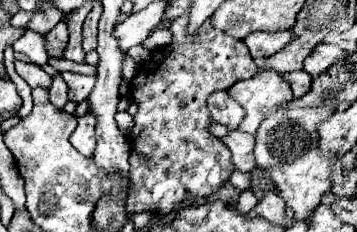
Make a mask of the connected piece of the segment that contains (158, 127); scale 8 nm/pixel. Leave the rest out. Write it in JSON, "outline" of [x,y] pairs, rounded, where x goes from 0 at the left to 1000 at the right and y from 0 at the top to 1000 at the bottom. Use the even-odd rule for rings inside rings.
{"outline":[[[524,69],[496,78],[479,103],[485,181],[451,216],[434,216],[423,259],[389,284],[384,328],[367,345],[367,422],[389,448],[378,509],[378,552],[367,569],[367,784],[373,828],[361,836],[350,888],[356,914],[401,914],[401,905],[440,905],[451,922],[479,914],[485,897],[501,897],[507,871],[563,862],[597,828],[608,828],[625,784],[641,767],[647,741],[647,655],[630,638],[625,603],[597,586],[585,560],[602,543],[602,517],[591,517],[580,422],[608,388],[641,388],[664,345],[697,336],[720,310],[720,276],[709,267],[692,198],[681,172],[658,172],[641,147],[602,129],[591,95],[580,86],[557,129],[552,164],[529,172],[518,155]],[[389,664],[406,664],[423,681],[417,716],[389,707]]]}

